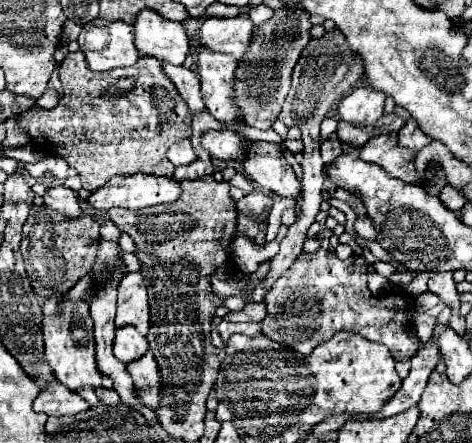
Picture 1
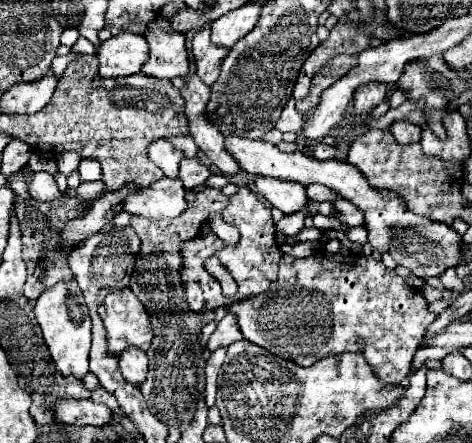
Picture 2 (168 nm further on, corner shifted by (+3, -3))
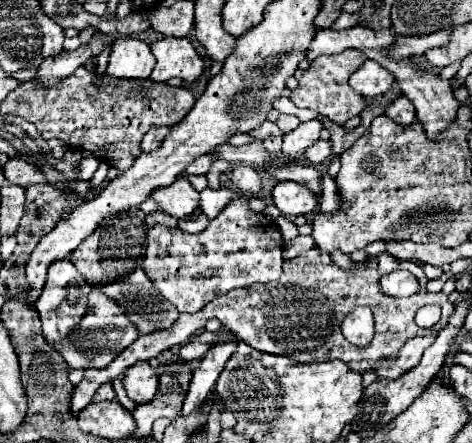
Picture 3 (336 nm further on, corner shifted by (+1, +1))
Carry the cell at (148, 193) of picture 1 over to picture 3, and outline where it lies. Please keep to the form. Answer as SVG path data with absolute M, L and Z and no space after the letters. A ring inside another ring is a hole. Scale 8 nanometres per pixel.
M178 178L170 186L156 188L150 192L150 198L158 204L158 210L174 218L186 218L198 206L200 194L192 188L188 178Z

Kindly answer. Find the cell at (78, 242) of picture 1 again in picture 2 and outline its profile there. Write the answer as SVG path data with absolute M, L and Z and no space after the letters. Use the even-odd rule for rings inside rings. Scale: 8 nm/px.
M70 194L60 196L60 200L52 200L52 204L40 204L36 200L22 200L22 198L16 202L16 218L22 232L22 256L28 266L28 280L24 284L24 296L28 300L36 300L44 288L60 280L68 282L74 278L66 260L68 250L60 252L58 244L60 244L60 232L66 226L66 222L78 218L82 212L84 204L80 202L80 198Z

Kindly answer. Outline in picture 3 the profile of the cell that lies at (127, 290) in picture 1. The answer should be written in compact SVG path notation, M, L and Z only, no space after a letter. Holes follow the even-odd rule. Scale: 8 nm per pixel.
M94 288L88 296L88 314L82 318L82 324L78 326L78 332L74 332L74 336L70 338L70 344L66 344L62 348L58 348L58 346L54 346L54 348L64 356L70 370L76 370L76 368L102 368L102 366L110 364L138 336L140 336L140 330L128 318L124 308L114 298L108 298L98 288Z

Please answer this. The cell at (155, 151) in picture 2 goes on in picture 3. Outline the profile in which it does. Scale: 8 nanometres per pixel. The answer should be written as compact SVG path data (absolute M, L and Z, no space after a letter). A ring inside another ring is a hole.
M160 126L160 128L152 128L152 130L148 130L148 132L144 134L142 144L140 144L142 152L152 152L154 148L158 148L158 144L162 144L162 140L168 136L168 132L170 132L170 128L166 128L166 126Z

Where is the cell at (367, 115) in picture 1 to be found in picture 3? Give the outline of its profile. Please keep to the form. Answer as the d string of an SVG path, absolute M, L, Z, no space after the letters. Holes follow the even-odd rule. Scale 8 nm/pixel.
M366 60L362 68L358 68L350 76L350 86L354 88L354 92L366 98L384 94L386 90L390 90L392 84L394 84L394 76L386 68L382 68L378 62L372 62L372 60Z

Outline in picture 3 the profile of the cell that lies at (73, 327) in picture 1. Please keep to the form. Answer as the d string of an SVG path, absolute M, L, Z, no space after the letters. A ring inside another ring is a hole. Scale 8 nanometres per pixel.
M62 258L62 260L56 260L54 264L50 264L42 294L38 296L38 300L34 304L40 314L42 334L46 340L50 340L54 344L62 344L74 332L74 328L80 324L80 320L88 312L88 294L90 294L90 286L80 276L80 272L70 262L70 258Z

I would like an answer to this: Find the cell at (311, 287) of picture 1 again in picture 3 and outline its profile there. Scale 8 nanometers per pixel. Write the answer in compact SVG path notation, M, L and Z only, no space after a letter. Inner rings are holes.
M314 246L308 252L292 258L292 260L286 260L284 272L278 280L274 280L270 284L254 284L250 288L230 290L222 296L216 296L210 304L206 304L206 308L192 312L192 314L180 314L178 320L174 320L174 324L168 330L154 330L148 336L140 336L130 348L126 348L126 352L122 352L118 358L114 358L108 366L88 368L84 372L82 382L74 388L74 396L72 396L74 414L78 414L82 408L86 408L86 404L90 404L94 392L102 384L114 382L114 378L120 376L122 372L126 372L126 368L130 364L134 364L136 360L150 360L166 348L172 348L176 344L184 344L196 330L204 328L206 320L212 316L218 318L228 330L232 330L238 340L246 342L248 346L252 346L256 350L280 354L280 356L288 356L288 358L296 358L296 360L300 358L300 354L310 354L310 352L320 354L322 352L326 360L340 358L340 360L348 362L354 372L372 370L372 366L378 360L384 360L384 358L394 360L398 356L400 348L406 344L406 340L442 330L448 324L450 314L454 312L454 304L448 302L446 294L442 294L442 292L430 294L424 288L424 282L426 282L424 276L422 276L422 286L414 296L408 296L408 298L392 298L390 296L390 300L388 300L388 296L382 294L382 290L380 290L380 282L378 282L380 276L388 274L390 270L406 268L406 266L408 266L406 262L384 252L380 256L368 258L366 262L356 262L356 268L352 272L348 272L348 270L342 270L340 266L336 266L326 252L320 252ZM356 304L368 304L370 310L374 312L376 334L374 334L374 342L368 348L358 348L358 346L350 344L340 332L342 318L352 308L356 308ZM426 304L440 304L442 306L442 318L432 328L420 328L414 322L414 314L418 312L418 308L426 306Z

